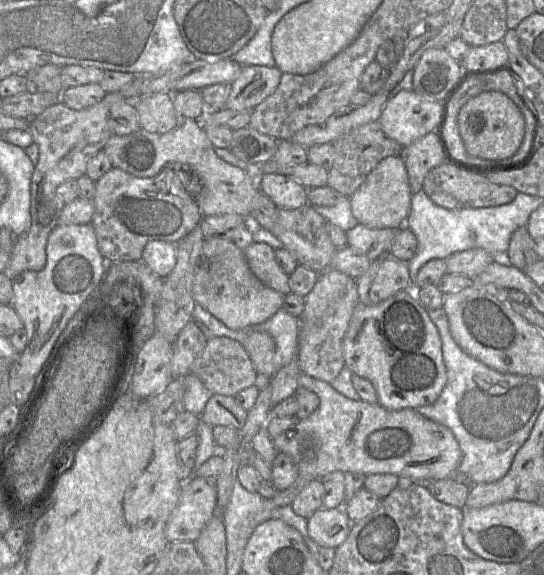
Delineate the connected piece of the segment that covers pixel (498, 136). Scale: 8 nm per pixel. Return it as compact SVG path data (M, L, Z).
M485 91L470 99L458 116L458 132L467 150L486 160L505 158L520 151L526 140L526 128L519 107L498 91Z

